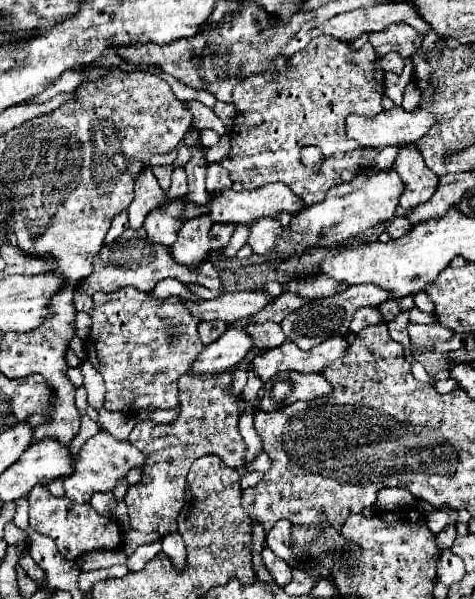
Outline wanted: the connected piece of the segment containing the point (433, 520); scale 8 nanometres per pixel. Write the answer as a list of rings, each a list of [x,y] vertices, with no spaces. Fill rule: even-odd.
[[[435,510],[429,514],[427,518],[427,526],[431,528],[431,532],[441,532],[443,528],[447,528],[449,524],[457,524],[457,512],[455,510]]]

